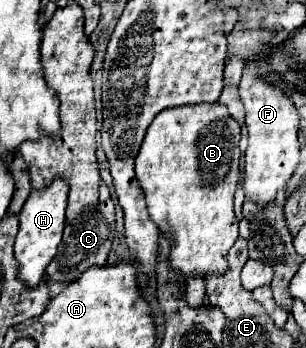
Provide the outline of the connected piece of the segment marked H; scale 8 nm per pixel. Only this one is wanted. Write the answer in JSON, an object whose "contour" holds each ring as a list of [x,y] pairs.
{"contour":[[[54,178],[46,188],[42,190],[32,190],[28,200],[24,202],[18,218],[20,218],[20,230],[16,236],[16,260],[20,264],[20,278],[28,284],[28,286],[36,286],[46,272],[46,266],[50,264],[50,260],[56,256],[58,244],[62,240],[62,232],[64,232],[64,222],[66,222],[66,200],[68,200],[68,182],[62,178]]]}

